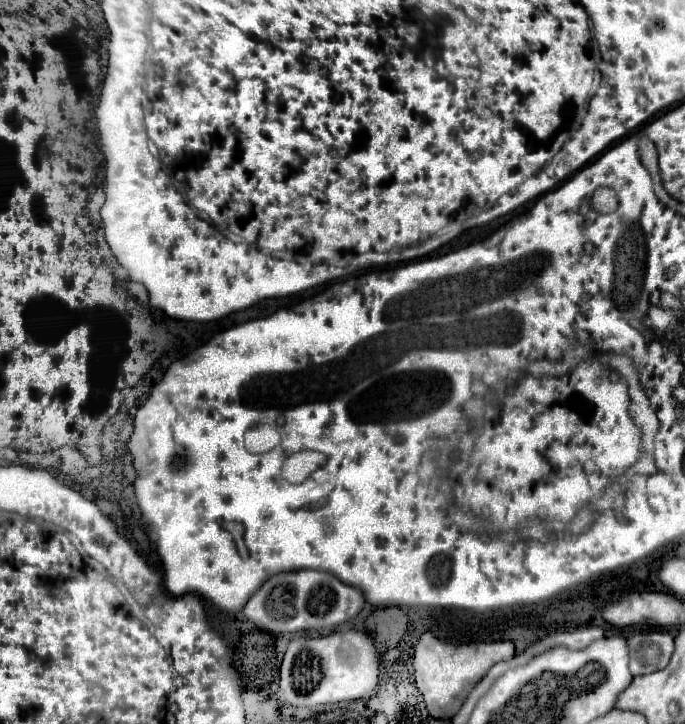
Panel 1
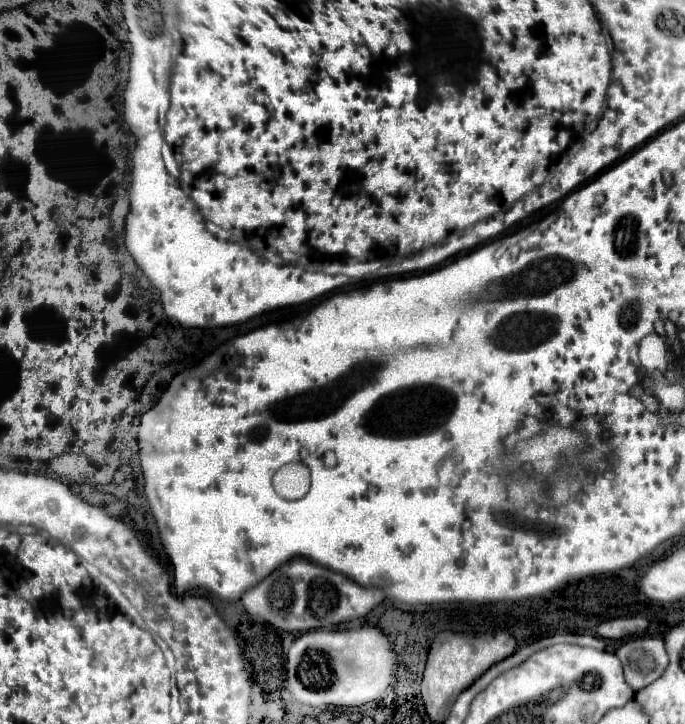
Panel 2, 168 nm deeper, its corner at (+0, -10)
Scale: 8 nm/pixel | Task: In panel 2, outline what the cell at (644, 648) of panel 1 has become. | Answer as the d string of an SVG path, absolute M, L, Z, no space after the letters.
M659 636L627 640L615 654L623 662L625 680L635 692L645 688L649 682L655 682L669 664L663 640Z

